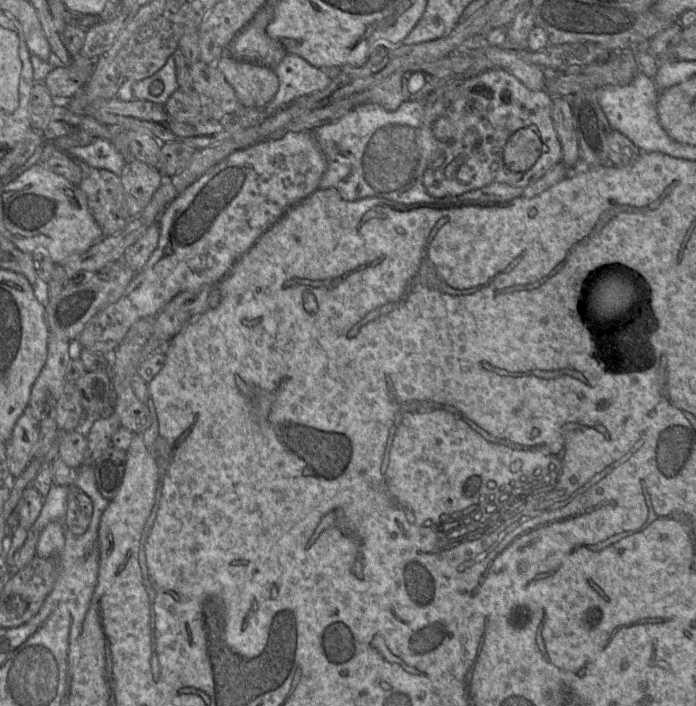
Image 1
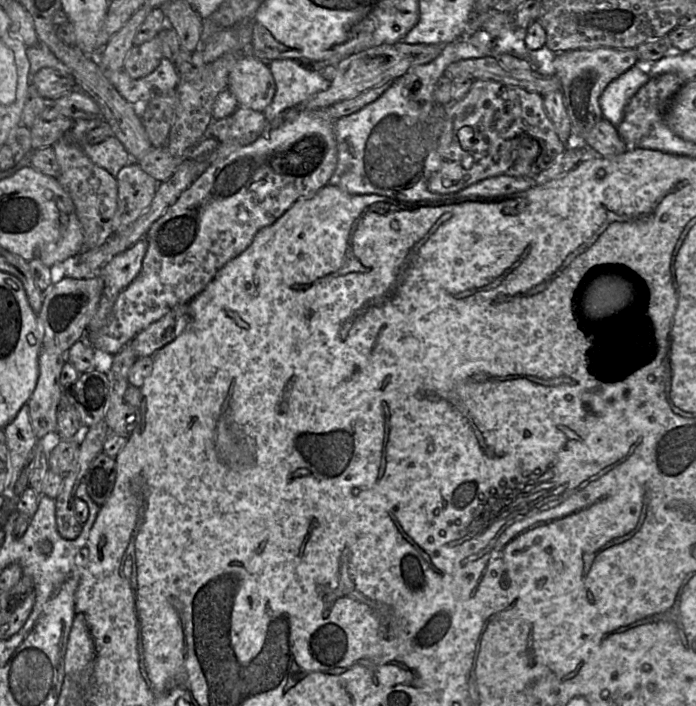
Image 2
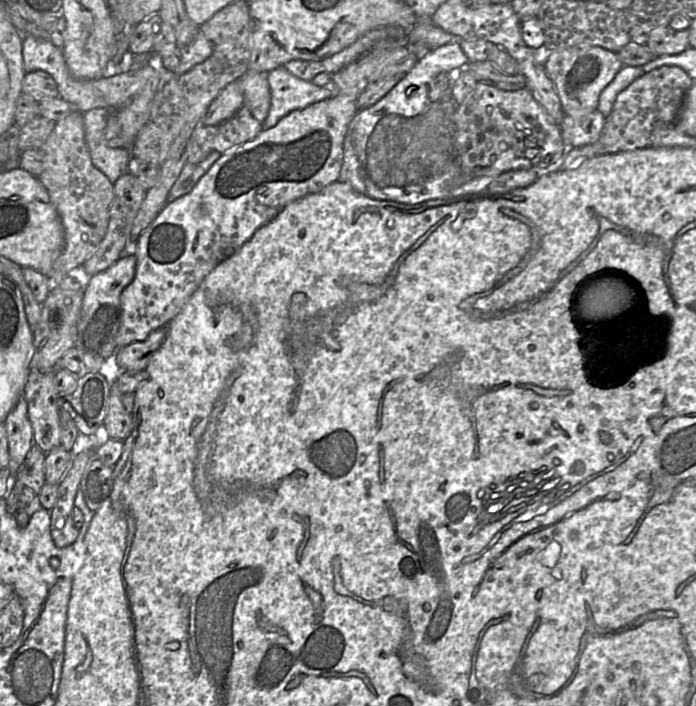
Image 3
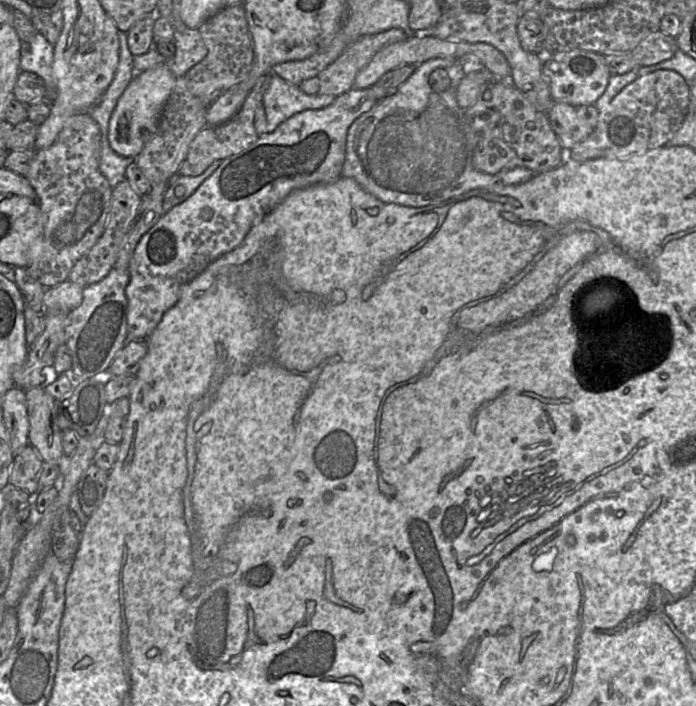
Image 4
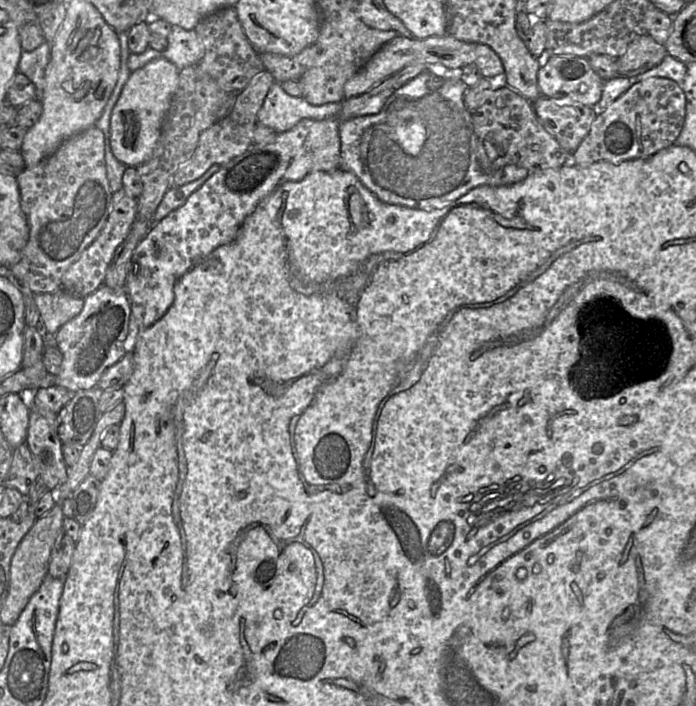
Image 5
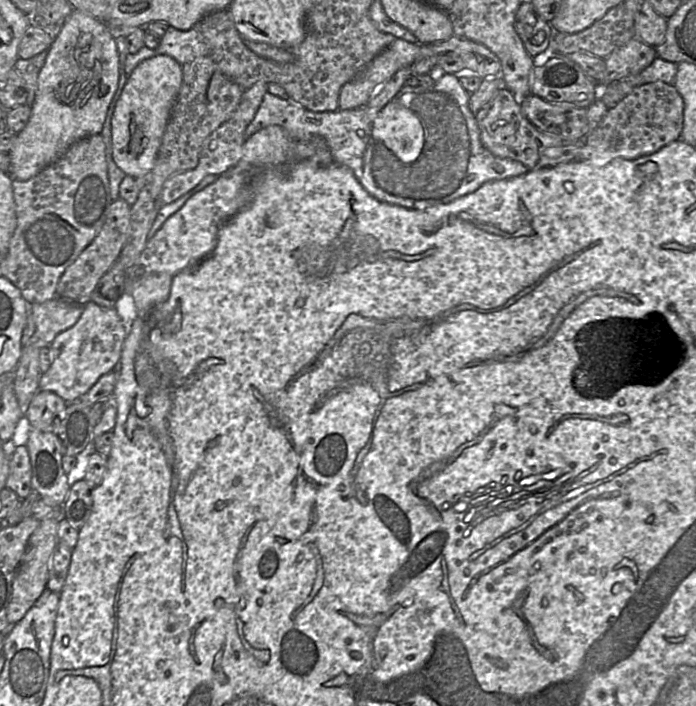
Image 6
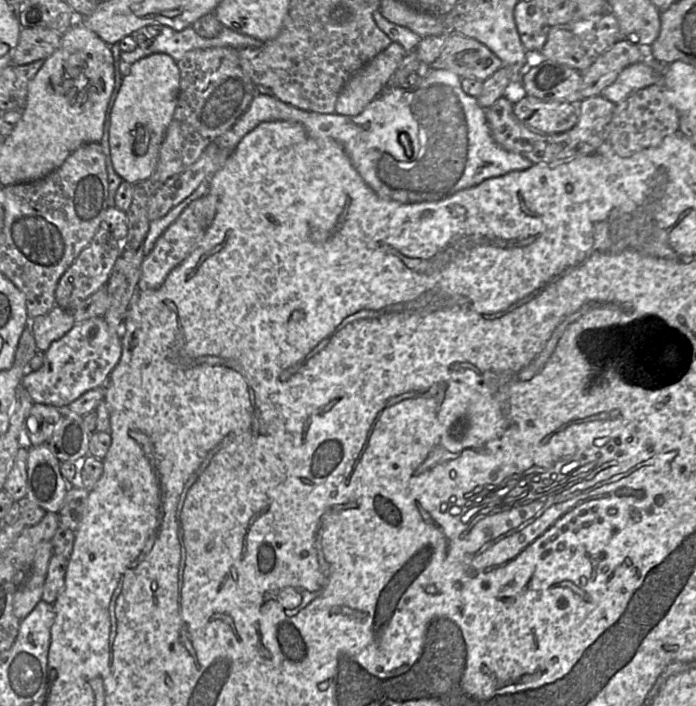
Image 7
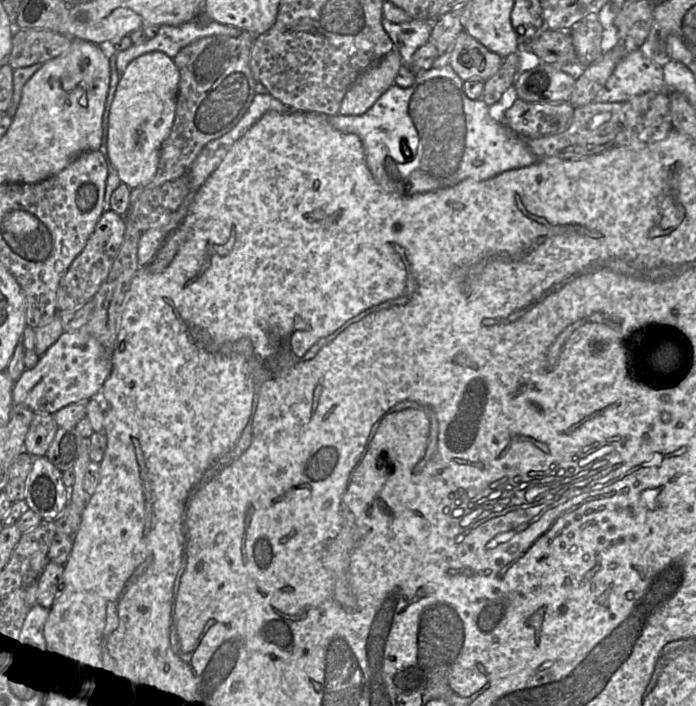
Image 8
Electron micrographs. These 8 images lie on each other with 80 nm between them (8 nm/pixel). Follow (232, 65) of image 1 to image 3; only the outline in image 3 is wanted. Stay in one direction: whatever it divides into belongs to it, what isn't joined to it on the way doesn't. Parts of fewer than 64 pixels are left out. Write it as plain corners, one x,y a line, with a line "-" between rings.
248,69
238,80
242,82
244,106
250,110
255,119
263,123
271,105
267,73
258,73

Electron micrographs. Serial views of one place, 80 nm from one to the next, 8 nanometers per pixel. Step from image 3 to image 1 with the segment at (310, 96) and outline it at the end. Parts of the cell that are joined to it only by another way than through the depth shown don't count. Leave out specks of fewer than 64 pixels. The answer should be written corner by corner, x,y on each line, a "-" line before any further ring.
287,54
273,69
279,80
279,89
273,100
263,109
273,115
302,97
327,88
331,77
300,56

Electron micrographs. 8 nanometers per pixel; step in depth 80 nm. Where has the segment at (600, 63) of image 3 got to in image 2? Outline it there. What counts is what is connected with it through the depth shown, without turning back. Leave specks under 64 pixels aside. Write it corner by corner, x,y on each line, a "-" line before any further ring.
575,49
556,53
553,60
555,75
559,78
560,91
571,122
572,139
578,144
587,133
604,117
599,104
600,96
605,88
619,75
638,61
636,49

